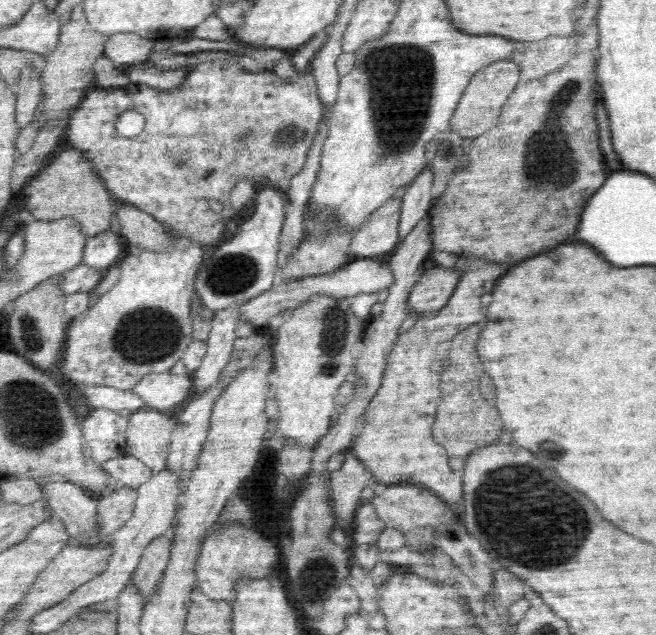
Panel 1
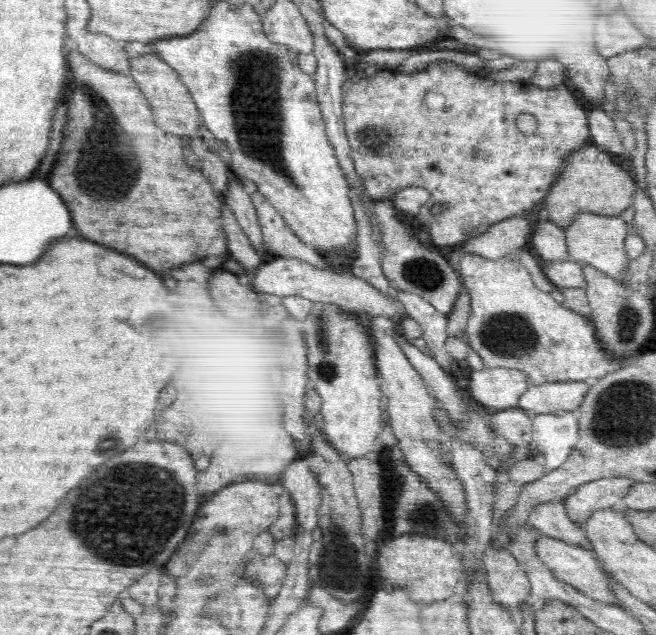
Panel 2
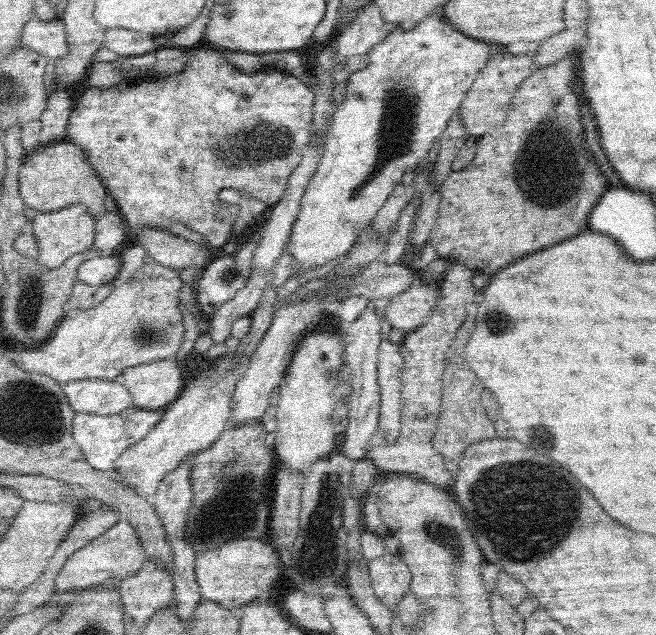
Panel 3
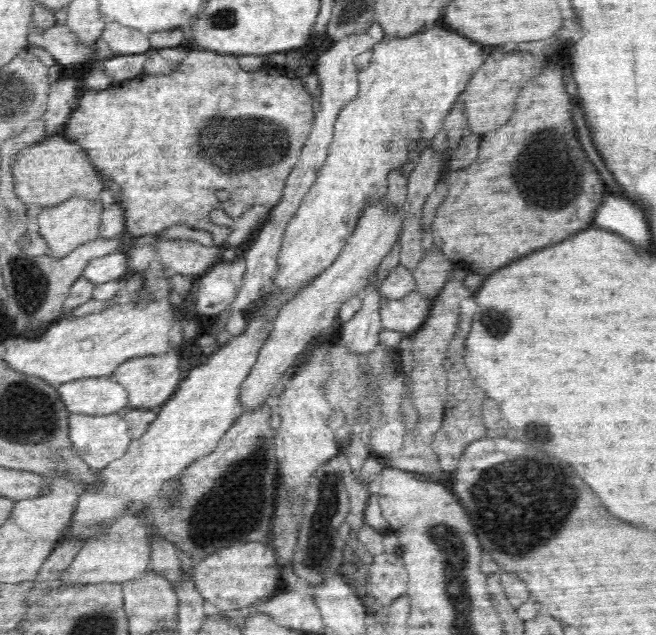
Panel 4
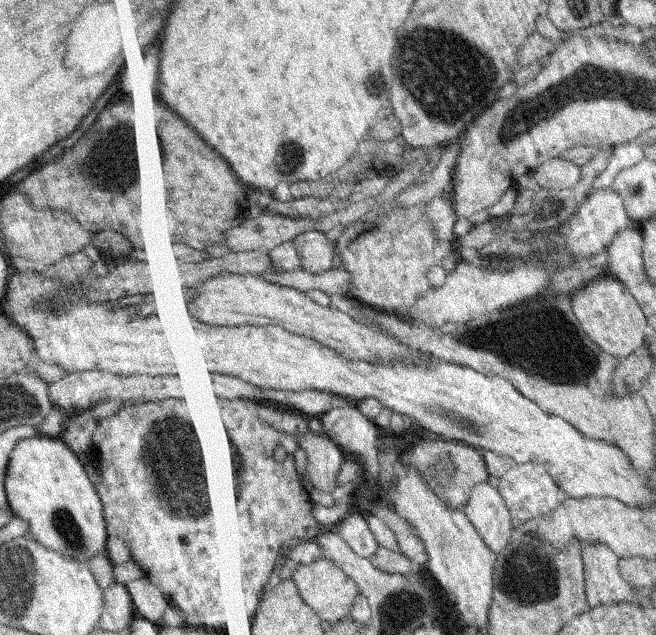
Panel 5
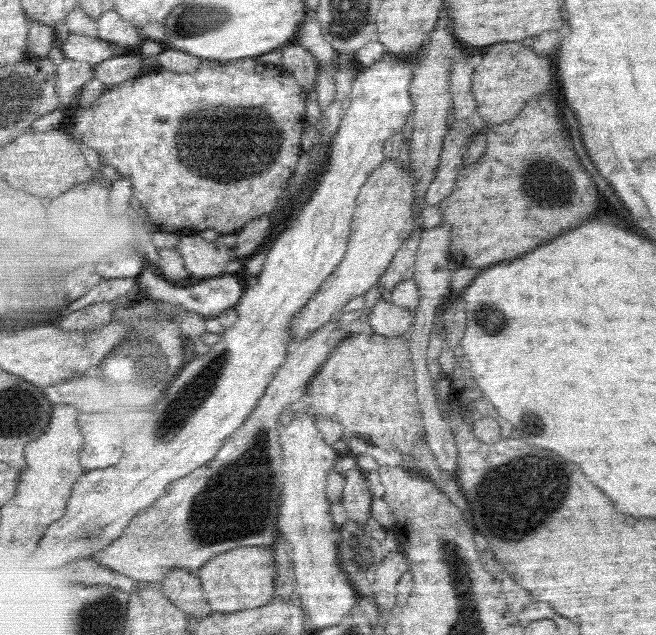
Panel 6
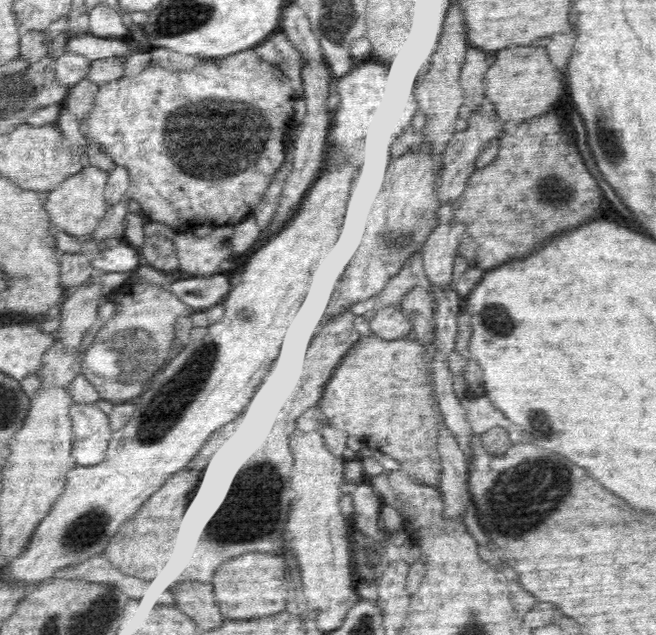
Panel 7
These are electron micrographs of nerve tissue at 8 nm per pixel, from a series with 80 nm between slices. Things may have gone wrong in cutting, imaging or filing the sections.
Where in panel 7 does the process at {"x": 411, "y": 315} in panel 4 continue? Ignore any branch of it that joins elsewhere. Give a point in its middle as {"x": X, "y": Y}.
{"x": 391, "y": 323}

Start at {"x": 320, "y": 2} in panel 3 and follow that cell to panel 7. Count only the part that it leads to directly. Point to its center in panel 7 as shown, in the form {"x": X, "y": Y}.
{"x": 216, "y": 15}

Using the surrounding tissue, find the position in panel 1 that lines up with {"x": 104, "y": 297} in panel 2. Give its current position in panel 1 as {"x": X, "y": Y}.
{"x": 551, "y": 297}

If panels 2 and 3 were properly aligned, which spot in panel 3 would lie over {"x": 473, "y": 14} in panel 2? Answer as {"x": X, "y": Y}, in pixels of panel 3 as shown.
{"x": 182, "y": 14}

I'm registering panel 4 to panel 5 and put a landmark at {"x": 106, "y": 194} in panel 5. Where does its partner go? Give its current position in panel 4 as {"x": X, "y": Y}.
{"x": 516, "y": 159}

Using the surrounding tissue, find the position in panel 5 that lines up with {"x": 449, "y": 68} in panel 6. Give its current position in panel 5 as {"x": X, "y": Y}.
{"x": 36, "y": 289}

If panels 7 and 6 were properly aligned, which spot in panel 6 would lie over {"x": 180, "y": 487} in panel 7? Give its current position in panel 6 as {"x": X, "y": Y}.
{"x": 190, "y": 492}

